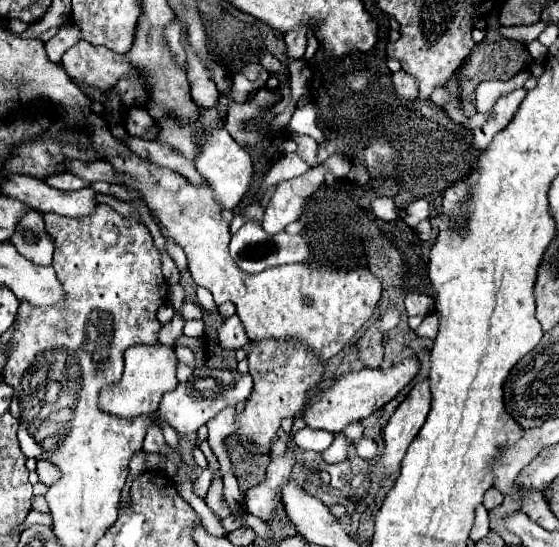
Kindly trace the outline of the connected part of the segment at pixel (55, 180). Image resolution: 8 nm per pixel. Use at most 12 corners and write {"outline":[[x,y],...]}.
{"outline":[[60,172],[48,176],[46,184],[56,190],[80,190],[86,180]]}

